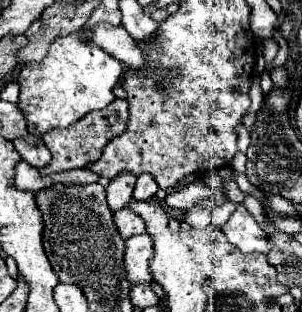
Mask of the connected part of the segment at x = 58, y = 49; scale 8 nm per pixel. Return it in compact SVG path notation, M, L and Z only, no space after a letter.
M81 32L59 36L41 62L29 62L19 72L21 94L17 106L25 114L29 134L43 136L51 128L67 128L85 114L107 108L115 100L113 88L121 82L123 74L125 66L85 40Z

